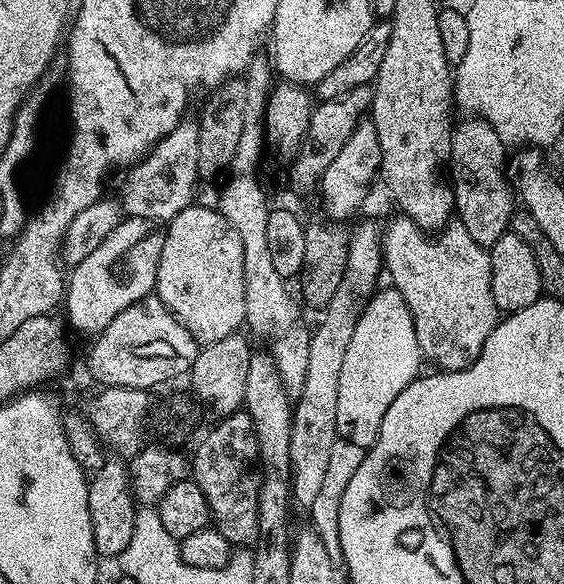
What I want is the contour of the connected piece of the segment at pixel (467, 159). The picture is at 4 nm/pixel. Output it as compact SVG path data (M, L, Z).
M465 117L454 126L447 175L453 189L455 215L471 235L471 241L486 249L507 234L515 210L515 191L510 180L509 183L505 180L505 171L501 168L507 163L505 151L507 144L483 118Z

